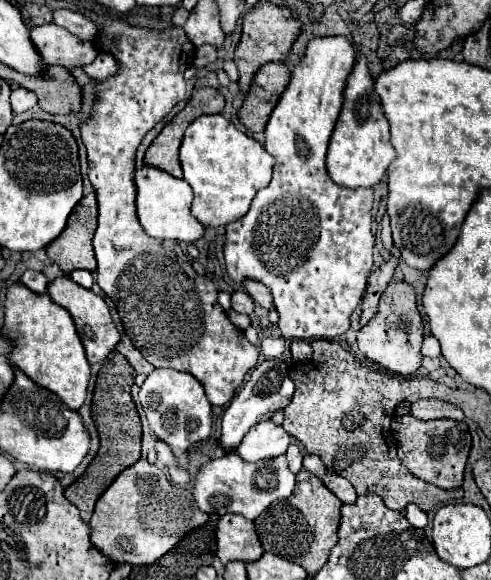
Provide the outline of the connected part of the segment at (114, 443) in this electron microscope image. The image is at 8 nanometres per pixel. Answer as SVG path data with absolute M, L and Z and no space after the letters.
M114 351L102 363L102 369L98 373L94 399L92 399L92 417L100 433L100 451L90 463L90 467L86 469L86 473L78 481L74 481L70 487L66 487L68 501L72 501L80 509L80 517L84 517L84 521L90 521L96 499L110 487L114 477L118 477L120 471L124 471L126 467L134 465L140 459L142 425L140 425L140 417L130 395L134 379L136 379L136 371L126 361L126 357L118 351Z

